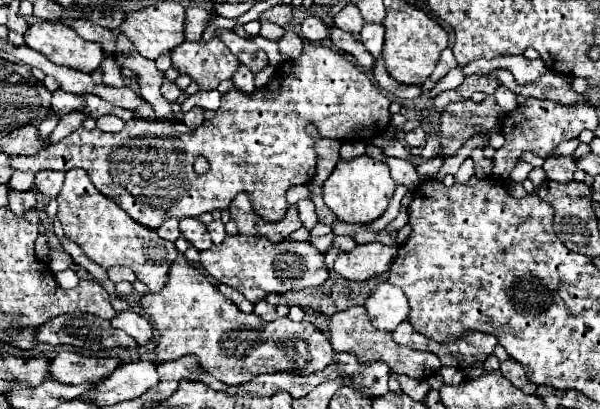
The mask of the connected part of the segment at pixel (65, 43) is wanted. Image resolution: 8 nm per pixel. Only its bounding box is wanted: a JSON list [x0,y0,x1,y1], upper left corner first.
[26,20,104,74]

